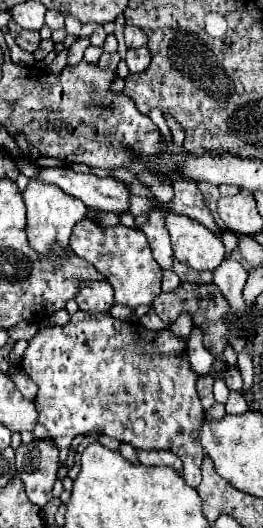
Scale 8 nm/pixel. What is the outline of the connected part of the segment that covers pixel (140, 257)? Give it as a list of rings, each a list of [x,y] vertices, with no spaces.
[[[84,218],[74,226],[69,246],[76,256],[90,262],[106,278],[106,282],[114,288],[116,304],[124,304],[130,308],[136,308],[140,304],[150,306],[154,298],[162,292],[162,268],[154,260],[144,232],[138,228],[126,228],[122,224],[112,227],[101,226]]]

